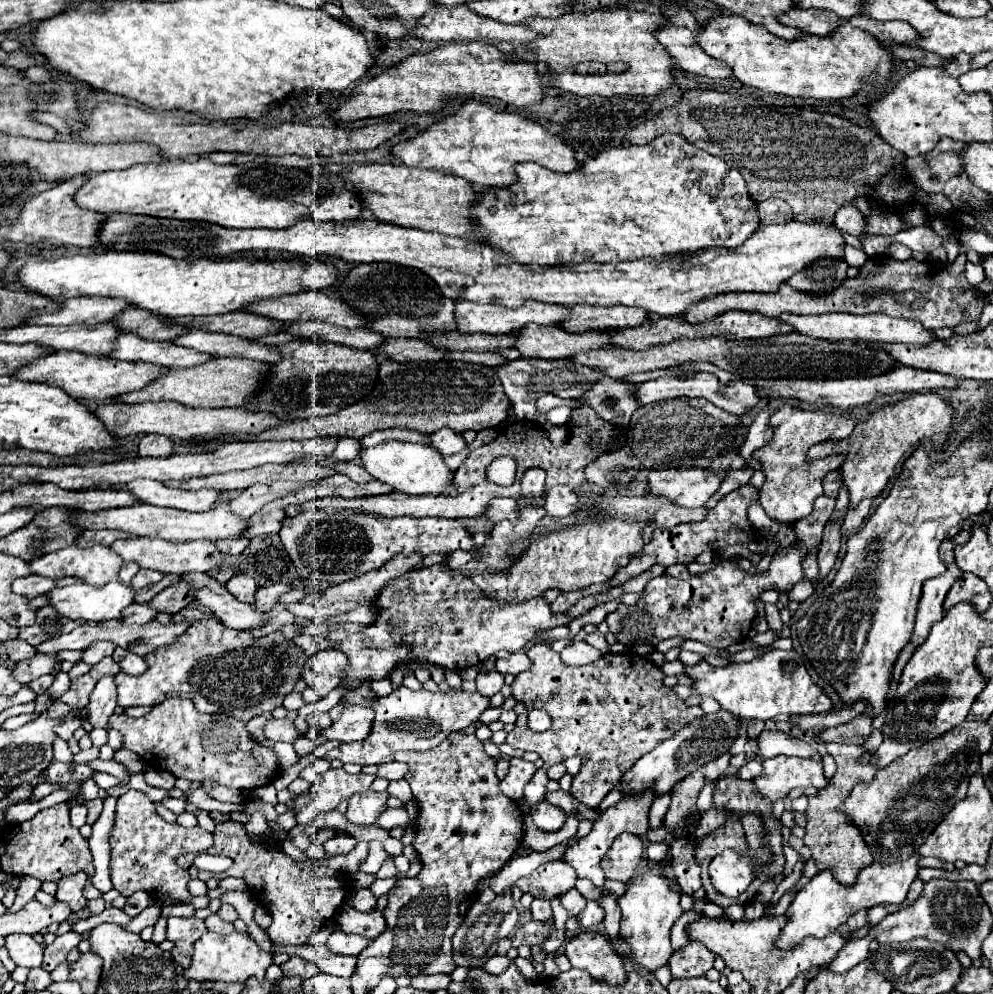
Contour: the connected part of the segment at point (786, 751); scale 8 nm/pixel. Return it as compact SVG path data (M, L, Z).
M764 730L758 738L758 746L760 746L760 758L772 758L772 756L784 754L784 756L812 758L812 760L822 762L820 752L812 744L798 740L798 738L792 738L784 732L778 732L778 730Z

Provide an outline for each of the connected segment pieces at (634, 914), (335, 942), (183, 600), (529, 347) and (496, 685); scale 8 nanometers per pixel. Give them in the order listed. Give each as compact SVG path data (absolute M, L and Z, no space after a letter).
M660 862L660 874L656 874L654 870L646 868L646 872L642 876L636 876L628 882L628 890L626 894L618 900L618 906L622 910L622 924L620 924L620 936L624 936L626 944L630 946L630 952L628 954L620 954L616 952L618 956L622 956L624 960L632 960L636 962L638 966L646 968L648 972L654 972L656 968L668 964L670 956L672 956L672 946L670 946L670 928L672 924L682 916L682 906L680 906L680 894L678 892L670 892L670 882L668 878L664 876L664 862Z
M334 930L326 942L326 946L336 952L336 954L348 954L348 956L358 956L370 940L364 936L356 934L346 934L342 930Z
M180 582L174 586L168 586L166 590L162 590L160 594L154 596L154 600L148 602L148 606L156 608L156 612L168 612L168 614L176 614L182 608L186 608L192 602L192 594L188 592L188 584Z
M528 324L520 332L516 332L518 340L514 344L526 358L544 358L544 360L558 360L558 358L572 358L580 352L600 350L612 346L610 334L606 332L584 332L574 334L566 332L560 326L538 326Z
M488 672L488 674L482 674L476 678L476 686L478 686L478 692L484 694L484 696L494 696L496 692L500 692L500 688L504 686L504 676L498 674L498 672Z

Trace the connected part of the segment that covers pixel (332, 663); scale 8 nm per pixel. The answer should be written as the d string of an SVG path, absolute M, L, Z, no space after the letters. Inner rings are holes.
M322 650L314 654L306 664L306 684L320 696L326 696L342 682L340 670L348 664L346 656L338 650Z

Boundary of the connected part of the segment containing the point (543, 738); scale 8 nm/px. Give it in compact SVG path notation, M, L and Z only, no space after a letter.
M536 642L530 646L530 650L526 650L526 656L532 660L532 668L520 672L514 678L512 696L516 702L522 702L528 710L540 708L548 712L548 716L552 718L552 726L546 732L534 732L528 728L528 716L520 714L506 742L522 752L536 752L544 760L546 770L558 762L564 762L568 756L582 756L582 768L576 780L572 780L570 794L590 808L596 808L600 800L620 782L622 774L630 770L638 758L642 758L652 748L656 748L660 740L672 738L676 730L704 716L700 706L686 705L671 688L662 686L664 674L660 672L660 668L656 668L650 660L638 654L604 654L600 660L596 660L590 666L574 668L574 666L566 666L560 660L560 654L556 654L548 642Z

